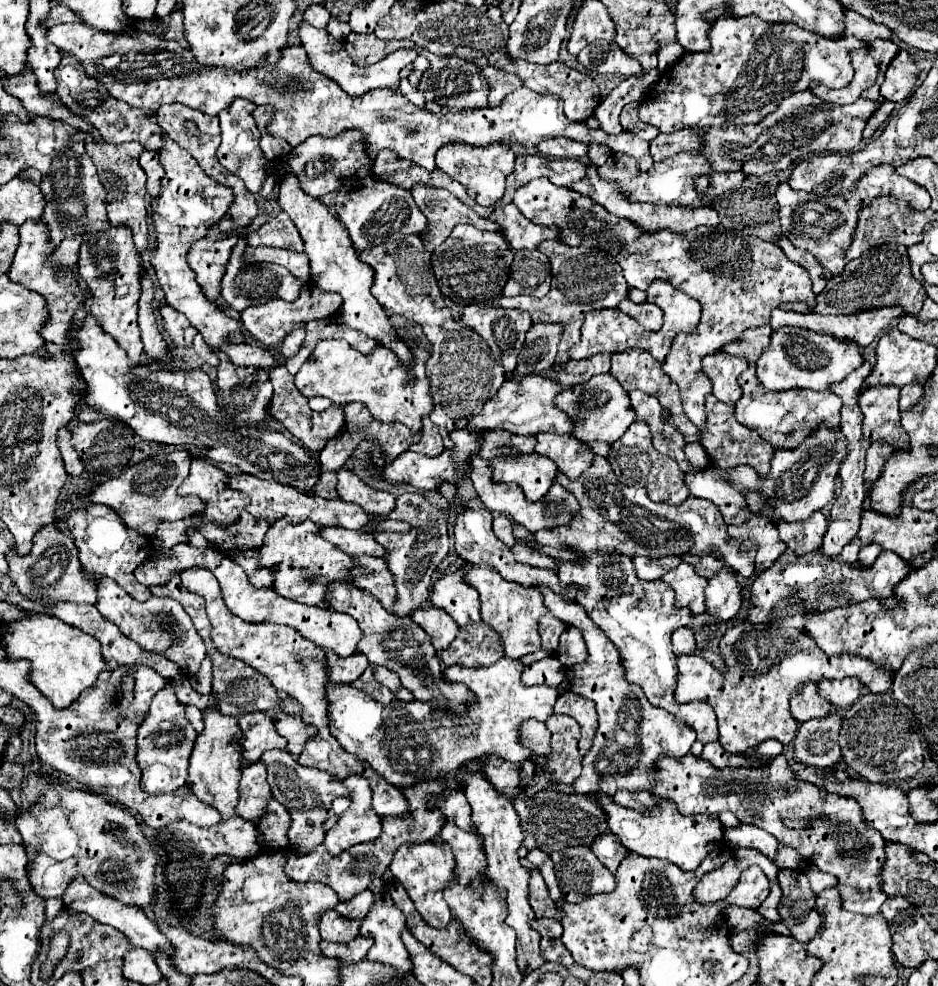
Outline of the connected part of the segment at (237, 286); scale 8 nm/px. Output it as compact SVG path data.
M240 239L238 245L232 249L230 255L230 263L226 265L226 275L222 279L222 301L228 309L242 313L246 307L252 305L262 305L268 303L270 299L284 299L284 301L294 301L302 287L306 285L306 281L302 279L294 279L294 275L290 275L290 271L286 271L286 267L282 265L274 265L274 263L246 263L242 259L242 249L246 247L246 241Z

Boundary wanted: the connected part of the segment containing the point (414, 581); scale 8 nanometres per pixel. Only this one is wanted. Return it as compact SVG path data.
M404 493L396 499L394 511L386 513L386 515L378 515L378 519L406 521L412 527L410 531L392 533L392 531L370 531L370 527L362 527L362 533L372 535L390 553L390 557L386 561L390 565L390 571L396 577L396 589L398 589L398 601L396 601L394 611L392 611L394 615L410 615L414 609L422 607L426 603L426 599L430 597L434 569L448 555L448 547L450 547L448 515L446 513L450 515L450 509L436 509L420 493Z

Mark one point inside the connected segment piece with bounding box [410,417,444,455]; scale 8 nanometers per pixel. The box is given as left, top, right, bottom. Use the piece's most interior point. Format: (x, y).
(431, 444)

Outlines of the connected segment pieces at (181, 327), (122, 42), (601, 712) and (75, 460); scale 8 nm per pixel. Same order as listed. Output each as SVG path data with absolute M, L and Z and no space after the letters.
M160 303L160 313L162 313L162 319L164 319L164 325L162 329L172 337L172 341L176 345L190 345L192 343L192 337L198 333L190 321L178 313L176 309L172 309L168 303Z
M60 23L46 29L46 41L56 45L60 53L74 55L82 63L86 75L98 79L98 83L102 83L114 99L120 99L132 107L156 111L160 105L176 101L202 113L218 115L234 101L234 97L254 101L256 105L272 103L276 107L276 117L272 119L268 131L280 139L286 139L294 147L312 135L334 137L342 131L360 131L364 135L370 159L376 159L382 149L390 149L400 159L408 159L432 171L436 169L436 151L448 143L466 143L472 147L488 147L494 143L534 147L542 139L568 137L586 145L602 143L612 153L626 153L636 159L640 171L650 169L654 163L648 153L648 143L634 133L624 131L620 135L608 135L602 129L590 129L584 123L570 121L562 111L562 99L540 95L526 87L510 93L498 107L448 111L444 117L440 117L428 111L404 113L392 105L386 105L392 103L394 91L390 89L366 93L362 99L346 95L338 83L318 75L318 71L310 67L302 45L284 47L282 59L274 67L250 71L216 71L200 65L190 49L150 33L118 37L110 31L96 31L86 23Z
M540 587L544 595L544 603L548 611L562 619L564 623L570 623L576 627L586 641L590 657L586 663L574 665L566 671L566 677L570 681L570 691L576 695L588 697L596 703L598 711L598 733L594 737L594 745L588 751L588 755L582 759L582 775L574 781L576 793L604 793L614 795L616 791L650 791L658 779L658 767L656 761L662 755L670 757L684 757L692 743L696 741L696 733L684 725L682 721L676 721L668 711L662 711L648 703L642 689L638 685L630 685L620 667L620 653L610 643L610 639L590 621L584 607L566 601L562 595L550 591L548 587Z
M64 427L64 429L60 429L60 433L58 433L58 449L60 449L60 453L62 453L66 473L68 473L70 477L78 477L84 469L82 469L82 463L80 463L78 453L74 451L74 447L72 447L68 441L70 441L70 431Z

